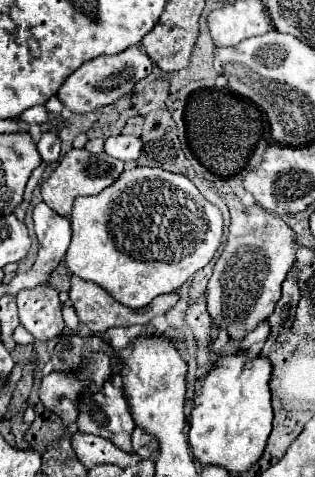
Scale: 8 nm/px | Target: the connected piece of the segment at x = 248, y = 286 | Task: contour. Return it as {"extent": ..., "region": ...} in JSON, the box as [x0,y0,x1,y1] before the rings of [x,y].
{"extent":[207,179,295,341],"region":[[[221,179],[213,181],[211,187],[225,199],[231,213],[229,237],[225,251],[217,259],[213,277],[207,289],[207,311],[217,327],[225,329],[231,339],[243,341],[259,321],[273,313],[277,299],[281,297],[281,283],[295,263],[295,233],[269,211],[259,205],[243,205],[235,191]]]}

